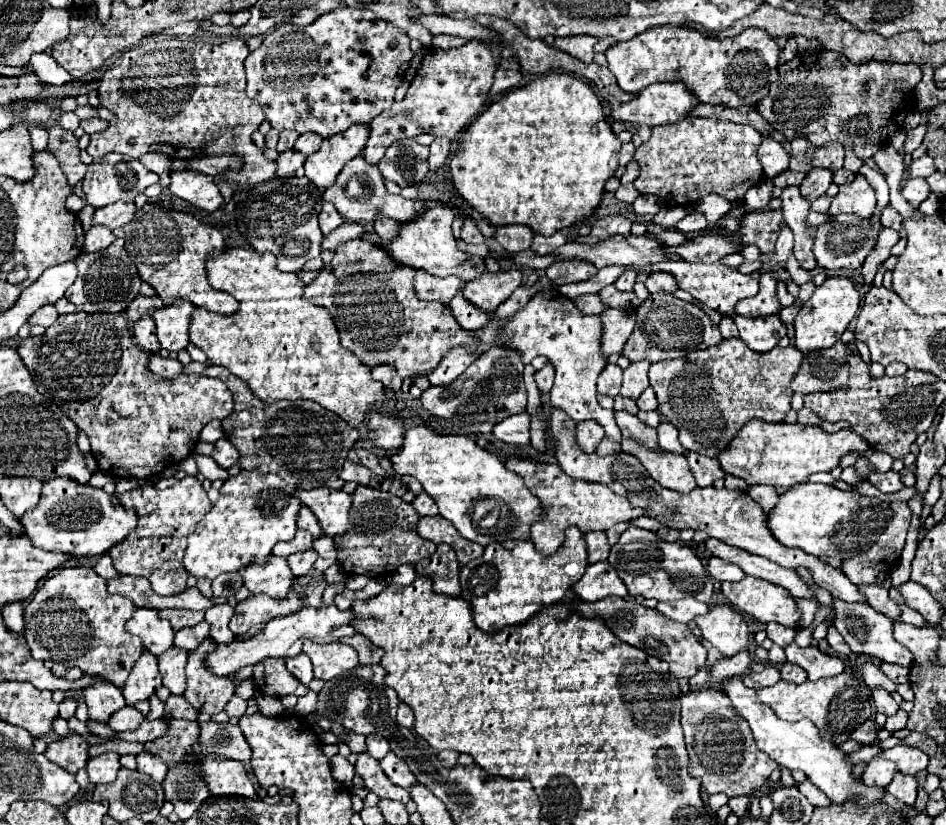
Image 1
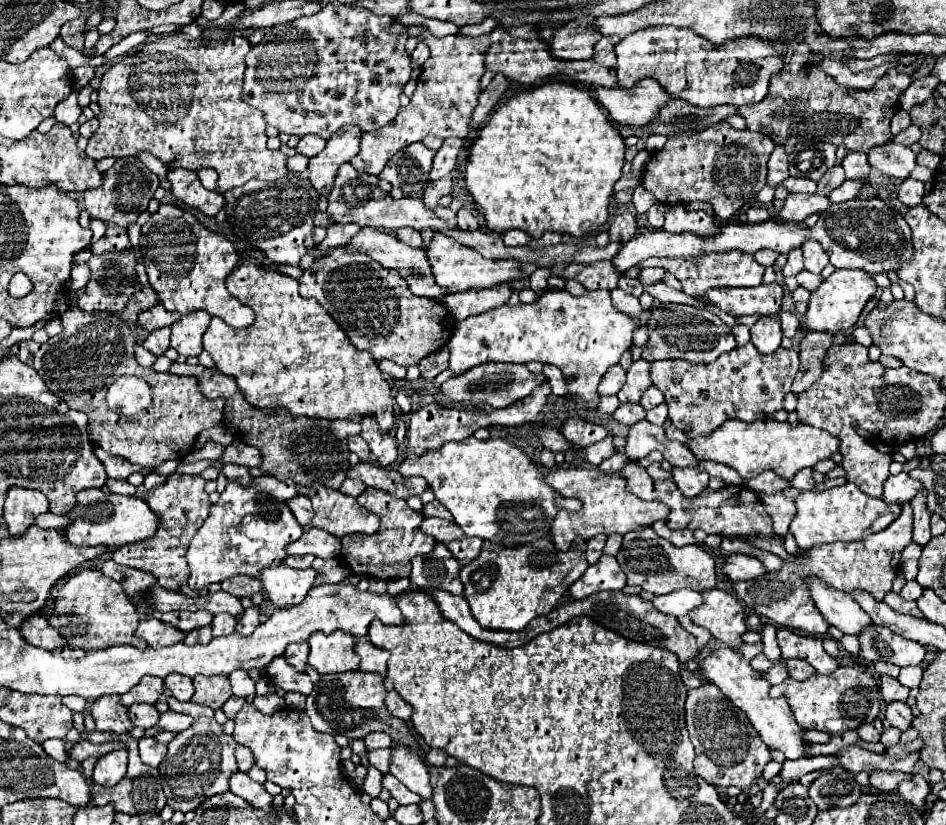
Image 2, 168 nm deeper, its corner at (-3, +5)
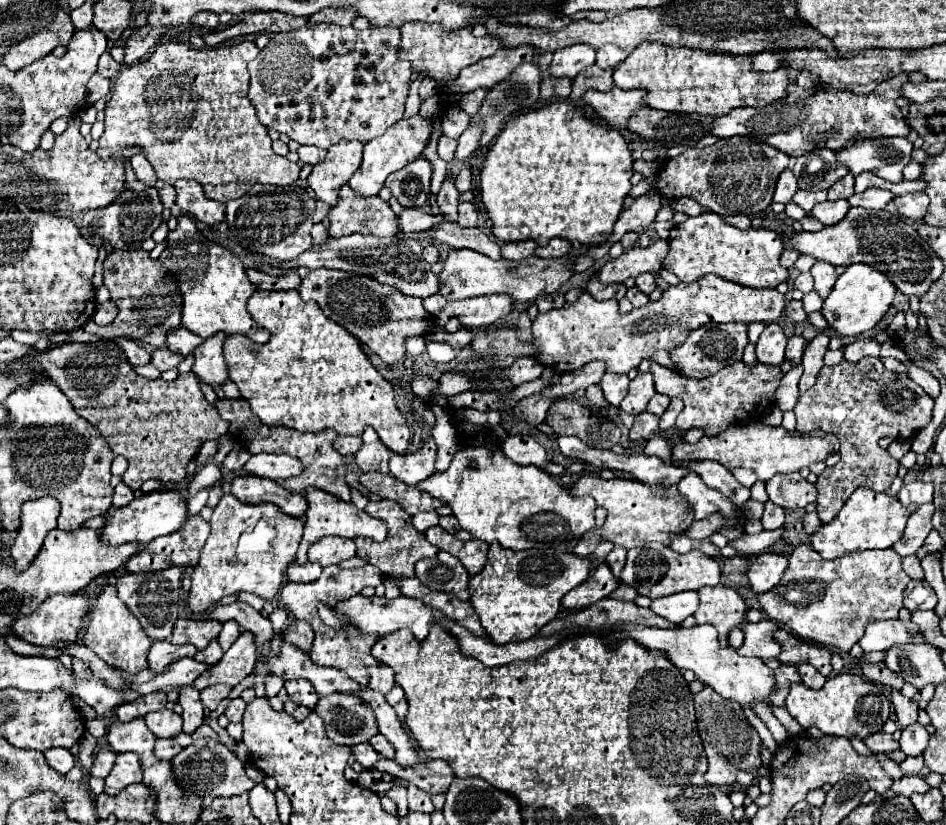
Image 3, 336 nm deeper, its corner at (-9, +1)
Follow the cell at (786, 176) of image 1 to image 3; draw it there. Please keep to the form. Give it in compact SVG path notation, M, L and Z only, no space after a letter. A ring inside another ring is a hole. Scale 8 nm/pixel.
M796 191L796 195L792 197L792 201L796 205L800 205L804 211L810 211L816 203L826 201L826 191Z

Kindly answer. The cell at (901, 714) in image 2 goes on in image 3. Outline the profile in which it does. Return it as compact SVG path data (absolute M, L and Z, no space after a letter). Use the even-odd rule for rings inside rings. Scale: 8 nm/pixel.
M914 723L914 725L908 725L906 729L902 729L902 737L900 737L900 749L906 753L906 755L922 755L926 745L928 745L928 731L920 725L920 723Z

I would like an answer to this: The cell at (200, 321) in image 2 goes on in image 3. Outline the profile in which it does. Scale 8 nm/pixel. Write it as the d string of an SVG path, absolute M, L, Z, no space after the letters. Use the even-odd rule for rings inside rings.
M214 333L214 337L208 337L198 349L194 349L194 367L192 371L204 379L208 385L222 385L228 379L226 361L222 357L222 343L226 335Z

